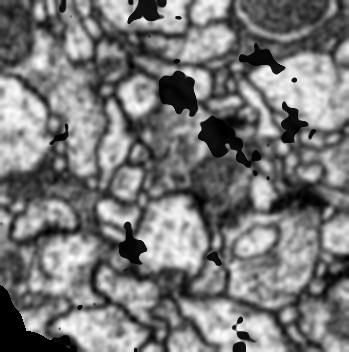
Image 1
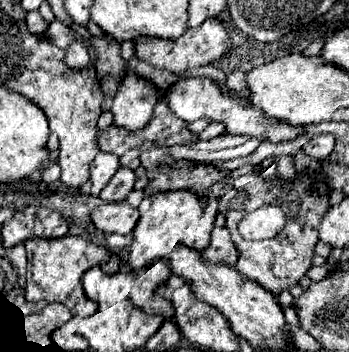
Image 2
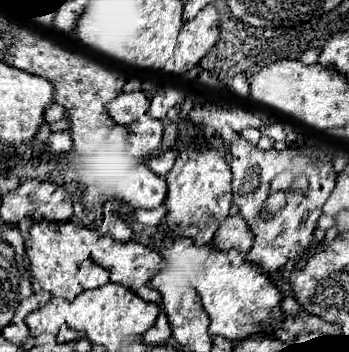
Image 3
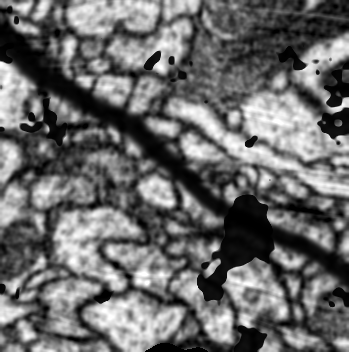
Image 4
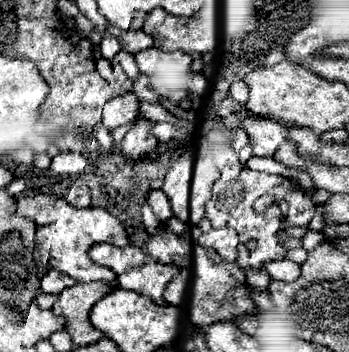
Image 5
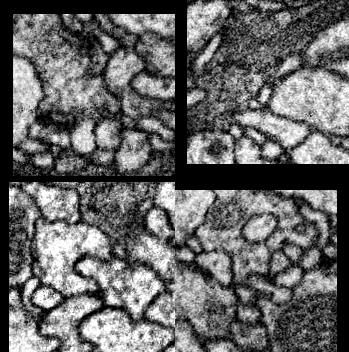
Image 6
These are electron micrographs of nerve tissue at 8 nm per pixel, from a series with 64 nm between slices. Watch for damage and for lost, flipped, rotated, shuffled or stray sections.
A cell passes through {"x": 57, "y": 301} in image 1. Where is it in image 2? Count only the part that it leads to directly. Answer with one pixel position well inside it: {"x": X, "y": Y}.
{"x": 36, "y": 333}

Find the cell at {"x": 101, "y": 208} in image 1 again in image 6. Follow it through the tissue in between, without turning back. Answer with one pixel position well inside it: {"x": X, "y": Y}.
{"x": 157, "y": 222}

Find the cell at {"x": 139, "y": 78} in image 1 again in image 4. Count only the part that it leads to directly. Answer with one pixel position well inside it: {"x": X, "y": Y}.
{"x": 107, "y": 94}

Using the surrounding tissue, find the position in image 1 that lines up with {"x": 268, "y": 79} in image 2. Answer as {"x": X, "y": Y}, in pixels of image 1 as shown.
{"x": 273, "y": 79}

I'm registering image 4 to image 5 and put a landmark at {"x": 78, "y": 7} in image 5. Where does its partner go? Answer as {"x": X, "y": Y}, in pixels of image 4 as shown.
{"x": 44, "y": 27}

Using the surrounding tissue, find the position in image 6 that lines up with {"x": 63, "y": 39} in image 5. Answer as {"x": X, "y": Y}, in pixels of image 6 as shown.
{"x": 64, "y": 41}

